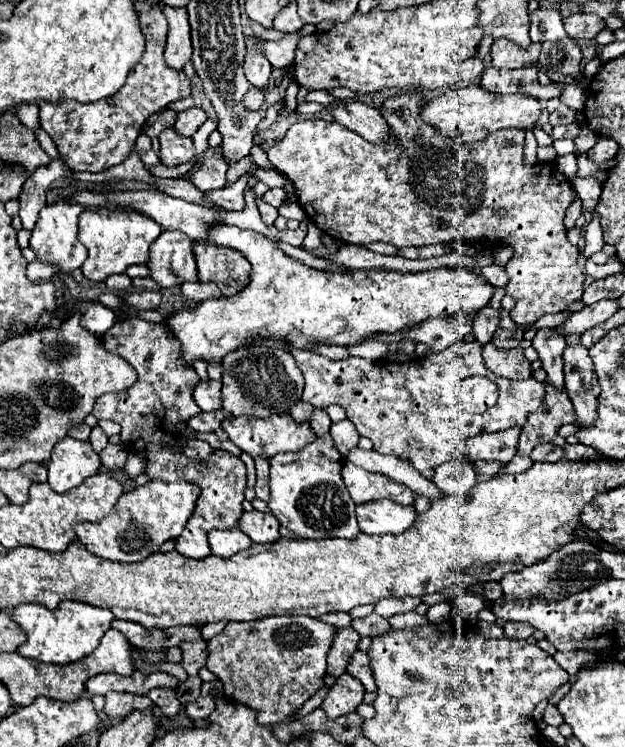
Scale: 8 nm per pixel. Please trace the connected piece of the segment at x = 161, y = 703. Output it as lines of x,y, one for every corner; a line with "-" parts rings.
156,688
156,690
148,692
148,698
160,708
160,712
162,712
166,718
174,718
174,716
182,710
182,704
178,702
176,692
172,692
172,690

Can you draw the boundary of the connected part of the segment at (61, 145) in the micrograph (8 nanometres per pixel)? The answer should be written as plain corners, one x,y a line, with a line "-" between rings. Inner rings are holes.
152,4
150,10
140,10
138,22
146,38
146,52
130,70
126,84
114,96
98,100
94,104
78,104
76,100
38,104
42,130
54,140
62,160
72,170
102,172
110,166
120,164
134,150
136,138
144,130
144,124
152,114
166,110
170,102
190,96
190,80
184,76
184,72
176,72
166,66
162,58
168,36
168,22
162,14
162,8
158,4

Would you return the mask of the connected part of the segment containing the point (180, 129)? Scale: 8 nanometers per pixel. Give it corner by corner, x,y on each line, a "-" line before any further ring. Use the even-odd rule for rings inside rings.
190,108
186,112
180,112
178,114
178,120
174,124
174,130
180,134
180,136
186,136
186,138
192,138
192,134
208,120
206,112
200,110
200,108

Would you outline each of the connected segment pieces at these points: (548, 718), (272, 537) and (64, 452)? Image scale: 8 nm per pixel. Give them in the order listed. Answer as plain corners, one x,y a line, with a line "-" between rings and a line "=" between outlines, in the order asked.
548,704
548,706
546,706
546,712
544,712
544,722
546,722
546,724
550,724
550,726
560,726
560,724
564,724
562,714
558,712
558,708
556,708
554,704
=
258,510
244,512
244,516
240,518
240,530
248,534
256,544
272,544
280,540
278,520
274,520
272,514
264,514
=
66,436
52,450
52,458
48,462
48,484
56,492
66,492
66,490
80,486
86,478
94,476
98,468
100,468
100,456
92,450
90,442
80,442
80,440

